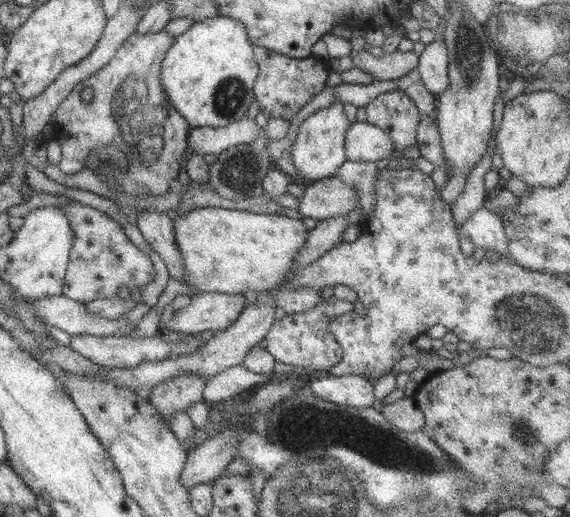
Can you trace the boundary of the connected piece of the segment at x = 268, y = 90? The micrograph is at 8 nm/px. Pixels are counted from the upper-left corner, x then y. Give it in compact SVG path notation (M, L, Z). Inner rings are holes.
M258 45L254 46L254 55L259 67L259 75L254 85L254 94L260 105L259 111L269 115L270 119L284 119L287 124L291 123L292 117L306 103L326 87L327 76L332 72L323 61L313 56L291 58Z

